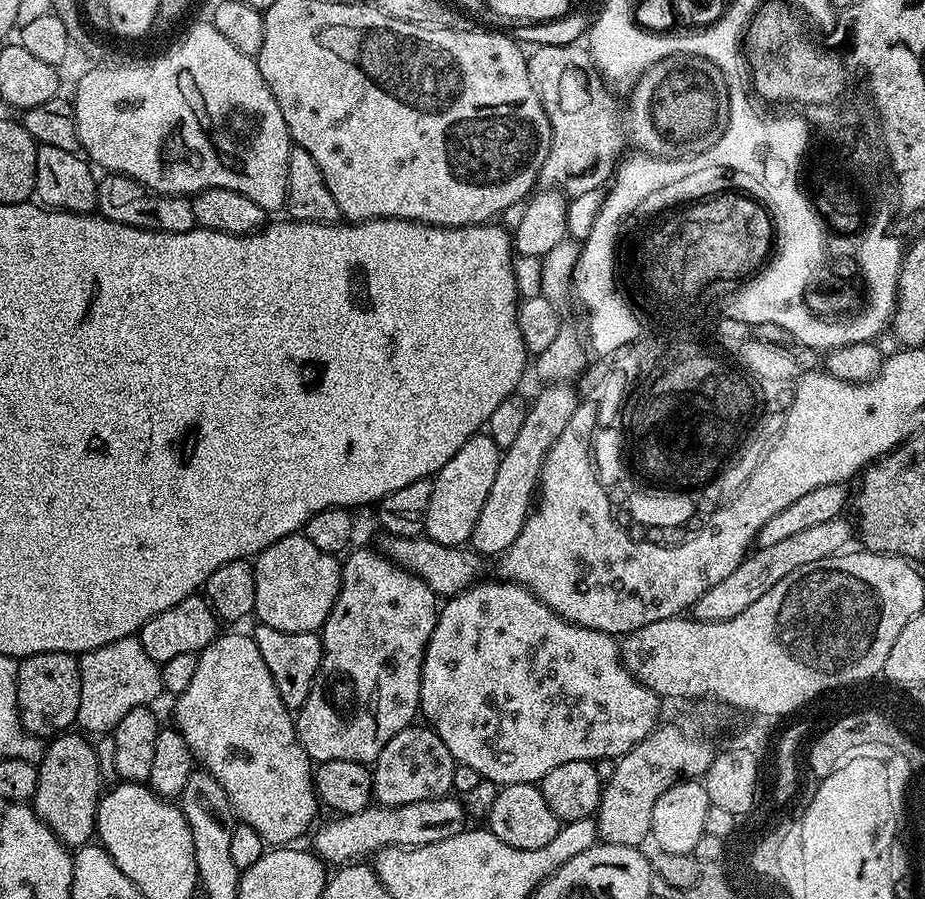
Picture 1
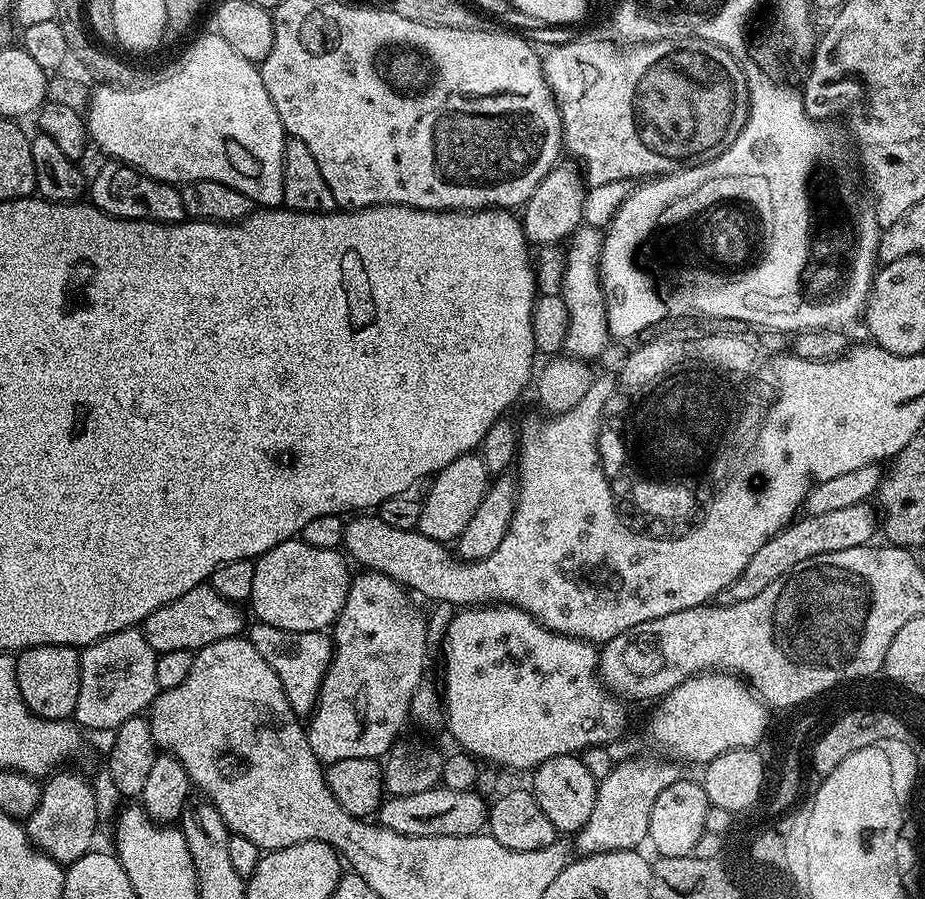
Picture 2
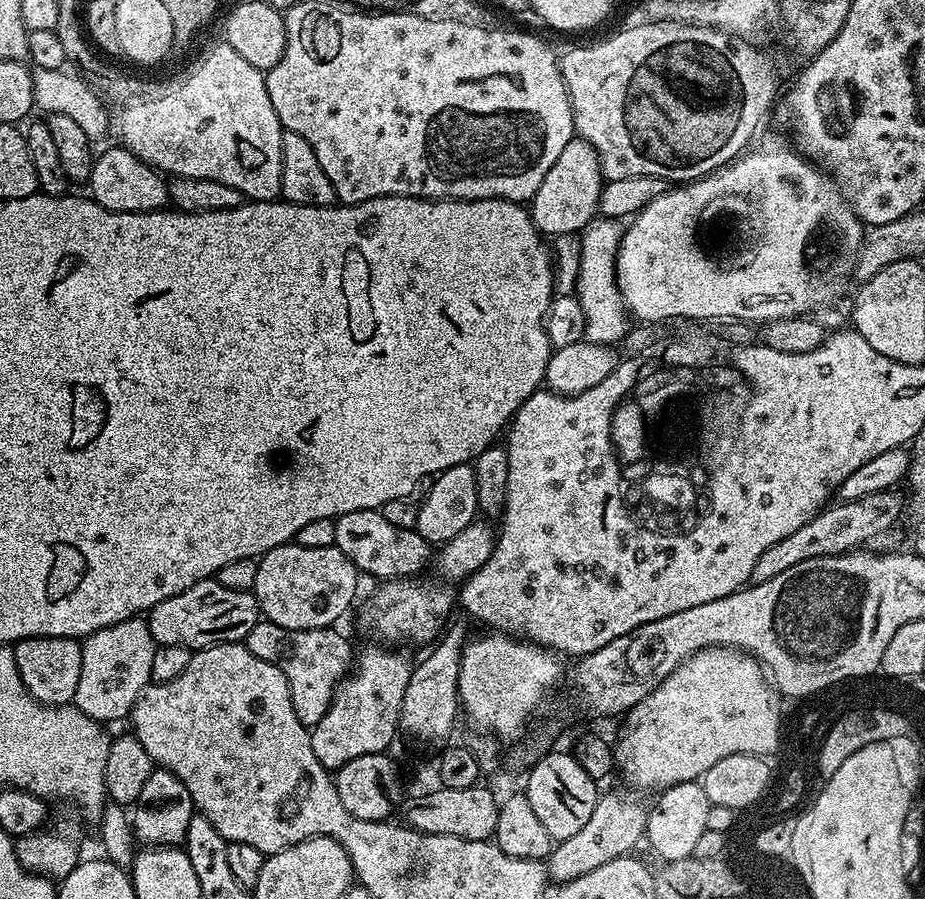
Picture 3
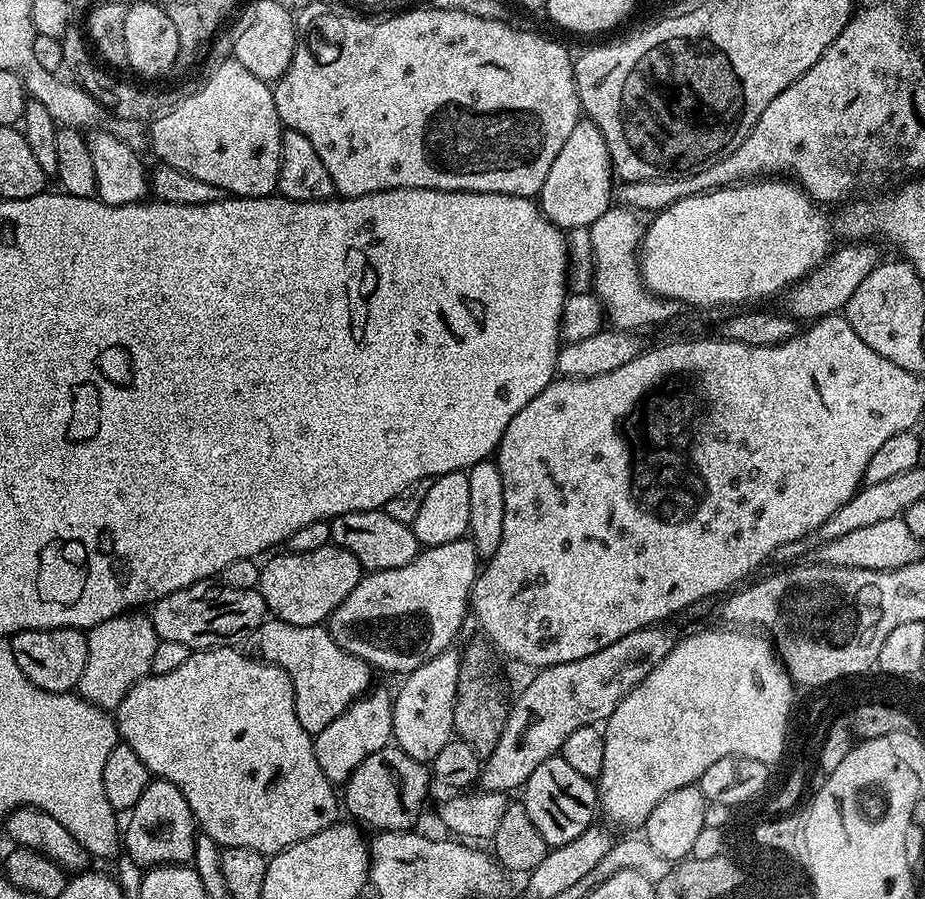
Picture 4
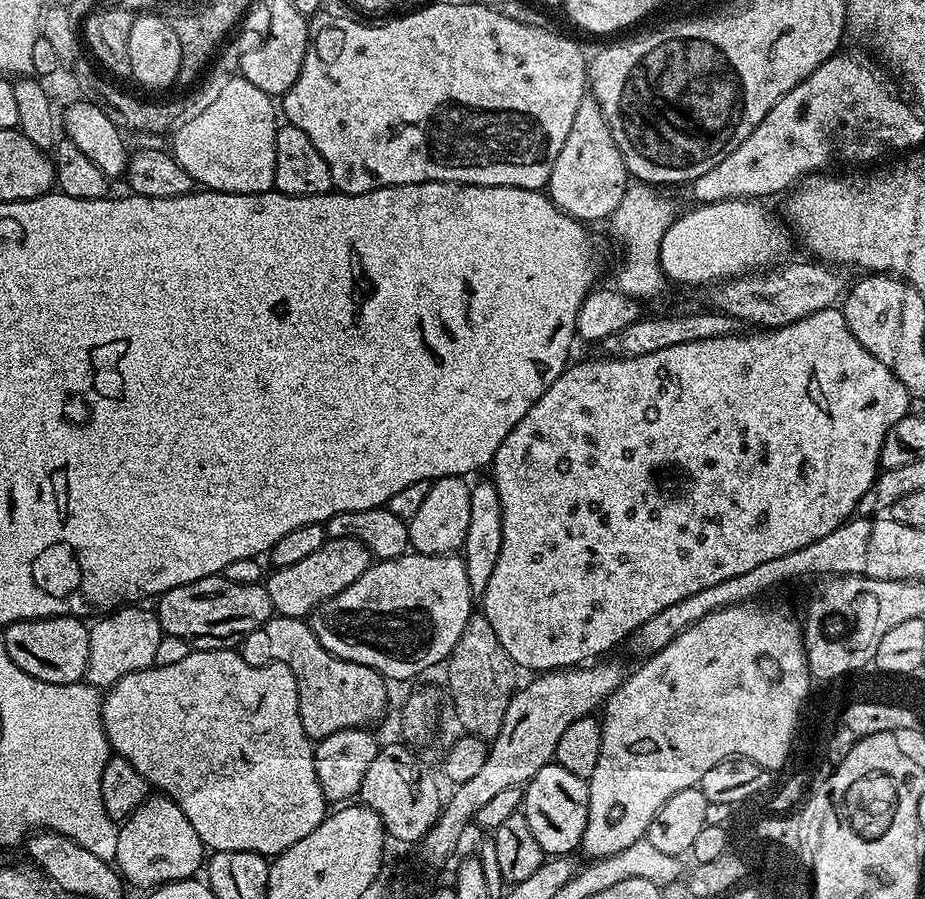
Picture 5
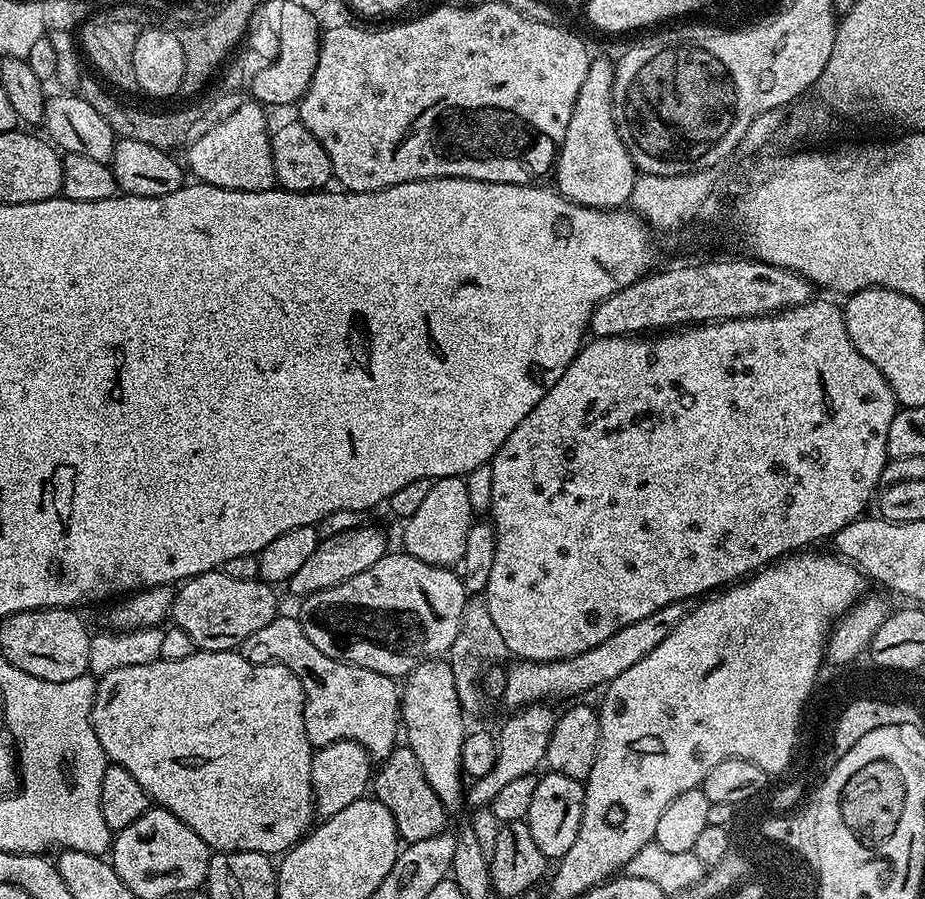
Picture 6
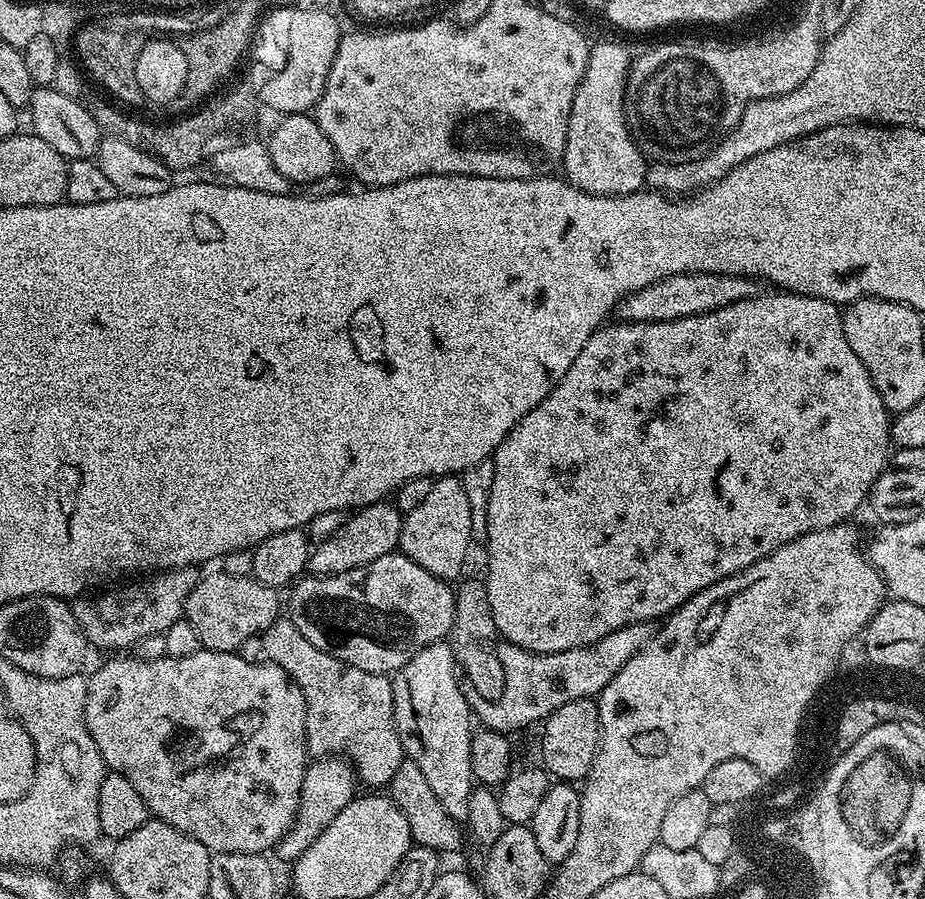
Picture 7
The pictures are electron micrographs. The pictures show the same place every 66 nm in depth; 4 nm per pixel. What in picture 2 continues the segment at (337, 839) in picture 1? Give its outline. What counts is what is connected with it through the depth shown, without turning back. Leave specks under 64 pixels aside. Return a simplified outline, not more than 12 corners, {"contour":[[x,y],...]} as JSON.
{"contour":[[437,786],[388,796],[378,823],[407,836],[485,831],[485,797]]}

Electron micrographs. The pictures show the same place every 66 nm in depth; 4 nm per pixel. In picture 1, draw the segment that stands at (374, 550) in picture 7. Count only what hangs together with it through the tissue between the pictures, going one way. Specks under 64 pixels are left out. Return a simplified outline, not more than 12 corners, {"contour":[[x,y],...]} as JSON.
{"contour":[[302,534],[254,560],[257,621],[323,629],[341,561]]}

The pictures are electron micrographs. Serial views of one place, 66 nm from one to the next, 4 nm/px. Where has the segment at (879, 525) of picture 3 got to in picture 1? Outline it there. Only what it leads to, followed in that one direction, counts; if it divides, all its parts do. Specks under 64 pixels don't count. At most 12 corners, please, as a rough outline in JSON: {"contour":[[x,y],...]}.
{"contour":[[844,518],[756,548],[710,586],[691,615],[722,622],[774,582],[845,551]]}

